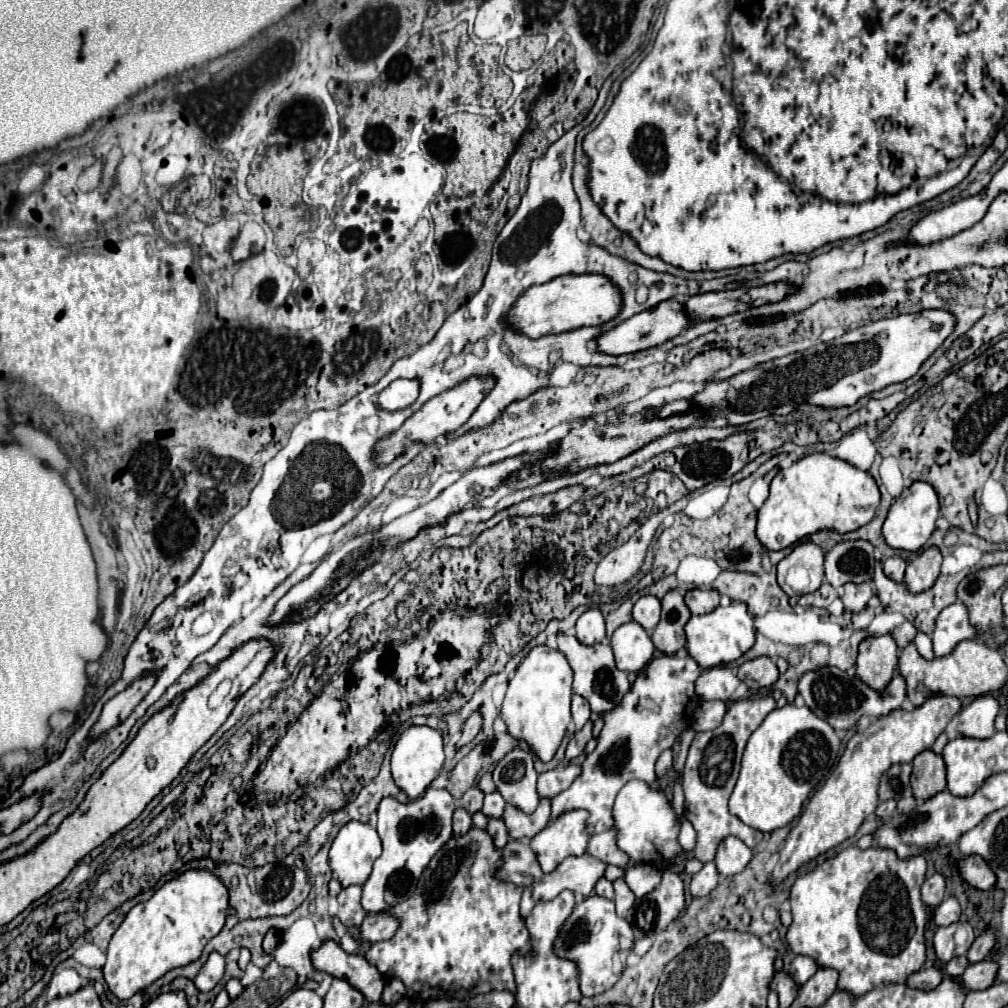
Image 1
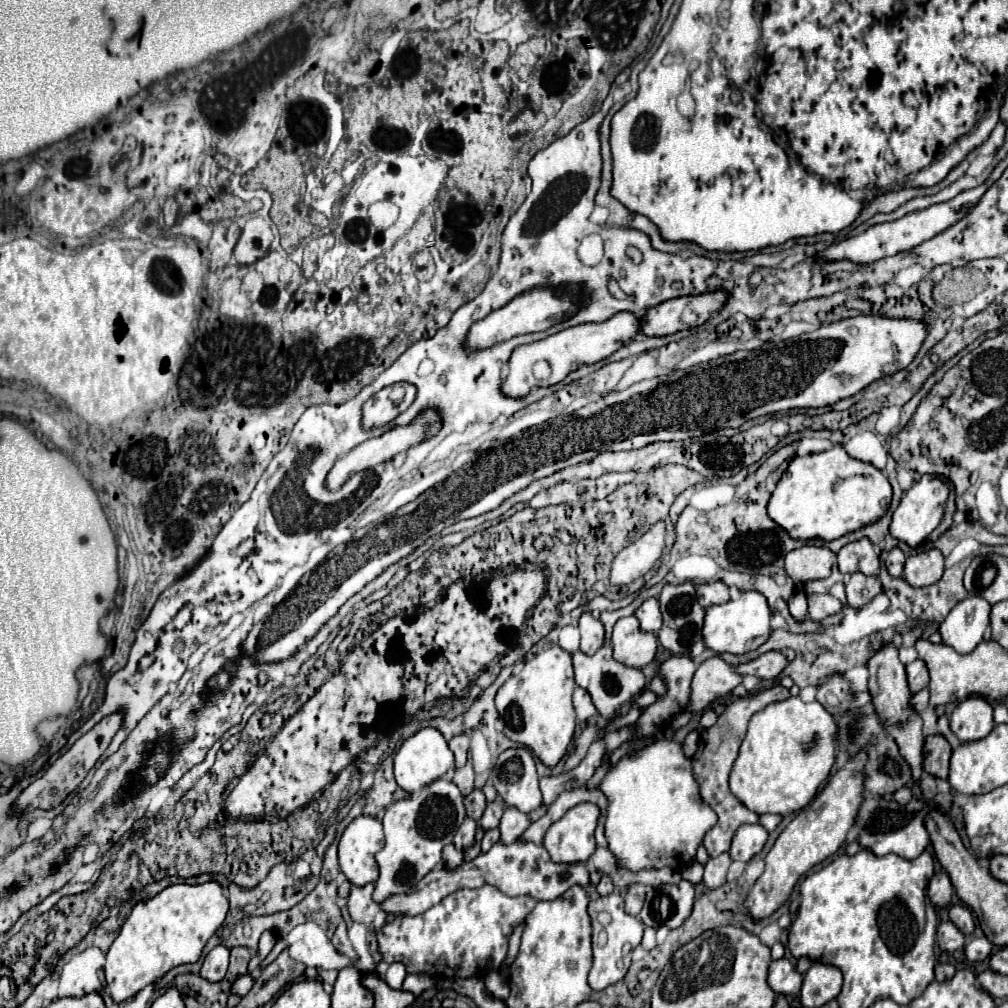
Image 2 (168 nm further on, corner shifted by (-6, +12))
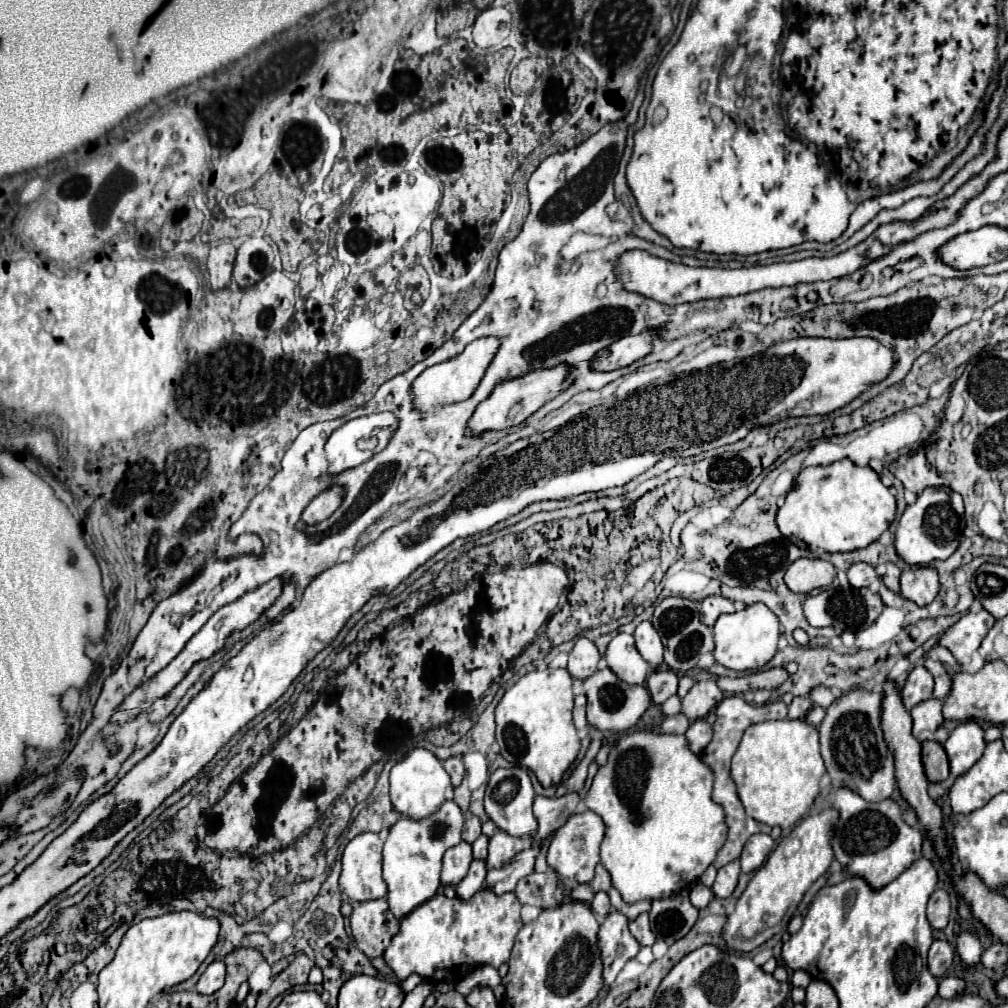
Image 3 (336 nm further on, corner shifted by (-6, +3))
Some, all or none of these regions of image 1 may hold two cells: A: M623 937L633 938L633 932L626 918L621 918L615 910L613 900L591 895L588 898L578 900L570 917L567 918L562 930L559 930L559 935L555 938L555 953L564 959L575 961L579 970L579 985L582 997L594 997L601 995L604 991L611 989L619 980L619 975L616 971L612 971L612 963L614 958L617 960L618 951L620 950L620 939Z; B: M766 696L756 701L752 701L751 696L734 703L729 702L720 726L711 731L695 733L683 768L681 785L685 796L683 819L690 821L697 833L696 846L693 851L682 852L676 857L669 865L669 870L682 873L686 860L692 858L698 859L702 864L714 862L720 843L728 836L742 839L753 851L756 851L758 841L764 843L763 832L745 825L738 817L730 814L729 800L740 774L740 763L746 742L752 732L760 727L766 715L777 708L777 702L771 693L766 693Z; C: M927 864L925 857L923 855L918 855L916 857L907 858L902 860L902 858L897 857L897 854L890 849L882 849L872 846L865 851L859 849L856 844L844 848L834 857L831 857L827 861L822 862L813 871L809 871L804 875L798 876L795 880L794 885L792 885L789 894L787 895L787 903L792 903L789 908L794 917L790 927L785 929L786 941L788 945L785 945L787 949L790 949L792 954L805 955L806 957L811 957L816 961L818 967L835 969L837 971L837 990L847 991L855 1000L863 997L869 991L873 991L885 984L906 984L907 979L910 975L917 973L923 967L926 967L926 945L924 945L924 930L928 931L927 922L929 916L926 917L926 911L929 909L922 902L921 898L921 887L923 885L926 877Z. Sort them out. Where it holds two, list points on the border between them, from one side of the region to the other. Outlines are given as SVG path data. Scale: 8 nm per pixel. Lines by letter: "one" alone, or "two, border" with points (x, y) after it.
A: one
B: one
C: one

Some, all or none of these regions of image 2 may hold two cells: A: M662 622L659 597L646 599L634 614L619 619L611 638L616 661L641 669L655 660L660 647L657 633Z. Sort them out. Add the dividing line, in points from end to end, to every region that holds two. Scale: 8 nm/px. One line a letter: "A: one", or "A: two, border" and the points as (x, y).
A: two, border (632, 614), (644, 630), (651, 630), (656, 633)

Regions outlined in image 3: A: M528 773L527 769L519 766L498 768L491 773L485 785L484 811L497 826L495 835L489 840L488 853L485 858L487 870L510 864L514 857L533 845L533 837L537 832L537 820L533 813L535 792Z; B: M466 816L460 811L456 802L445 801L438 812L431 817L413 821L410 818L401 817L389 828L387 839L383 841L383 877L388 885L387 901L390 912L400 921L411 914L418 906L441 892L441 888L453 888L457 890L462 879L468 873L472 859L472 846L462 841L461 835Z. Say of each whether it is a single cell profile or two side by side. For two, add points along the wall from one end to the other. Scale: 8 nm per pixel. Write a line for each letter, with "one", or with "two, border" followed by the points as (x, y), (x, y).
A: two, border (497, 829), (517, 837), (528, 834), (533, 836)
B: two, border (461, 841), (453, 845), (441, 857), (439, 881), (442, 887)

